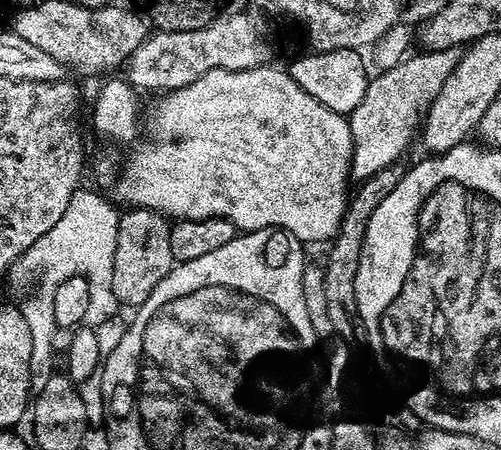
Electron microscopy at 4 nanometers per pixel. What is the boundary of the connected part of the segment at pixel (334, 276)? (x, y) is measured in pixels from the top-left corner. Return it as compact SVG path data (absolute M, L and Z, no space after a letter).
M393 164L374 175L361 181L355 189L351 191L348 200L348 209L344 212L344 219L340 221L340 231L336 237L331 239L328 250L328 267L324 270L324 298L326 300L326 314L336 331L341 337L350 338L354 332L354 326L350 323L352 318L352 305L357 305L358 291L356 289L356 273L360 263L360 253L362 244L366 236L366 224L370 216L374 216L374 208L382 204L384 199L393 188L399 184L401 167Z

